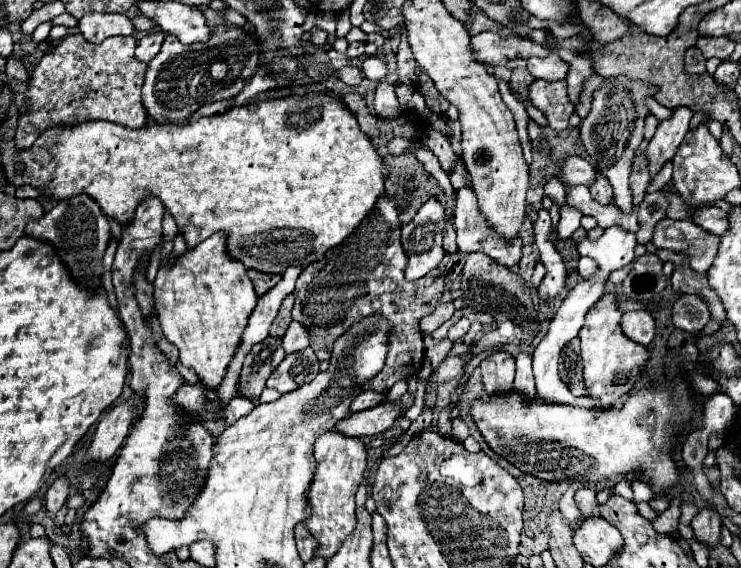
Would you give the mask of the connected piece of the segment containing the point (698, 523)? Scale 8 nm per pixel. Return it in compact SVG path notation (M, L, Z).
M701 508L697 516L691 520L691 526L695 530L695 538L699 542L705 542L709 546L715 546L721 538L721 516L715 508Z

